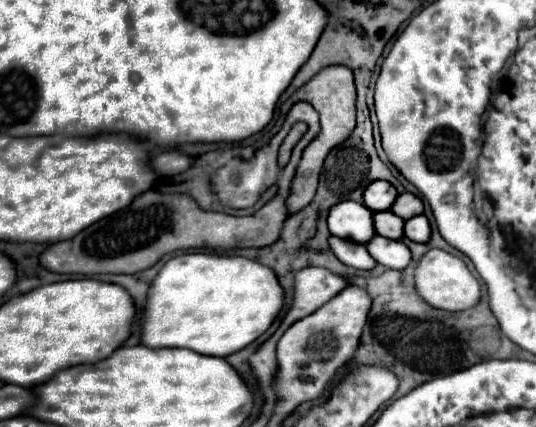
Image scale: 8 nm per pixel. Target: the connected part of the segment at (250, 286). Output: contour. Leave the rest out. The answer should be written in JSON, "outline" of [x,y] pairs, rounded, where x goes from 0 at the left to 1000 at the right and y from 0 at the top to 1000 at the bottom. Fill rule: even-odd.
{"outline":[[[351,590],[317,604],[287,651],[265,745],[265,806],[351,815],[384,834],[429,834],[485,792],[530,721],[530,684],[507,628],[429,595]]]}

